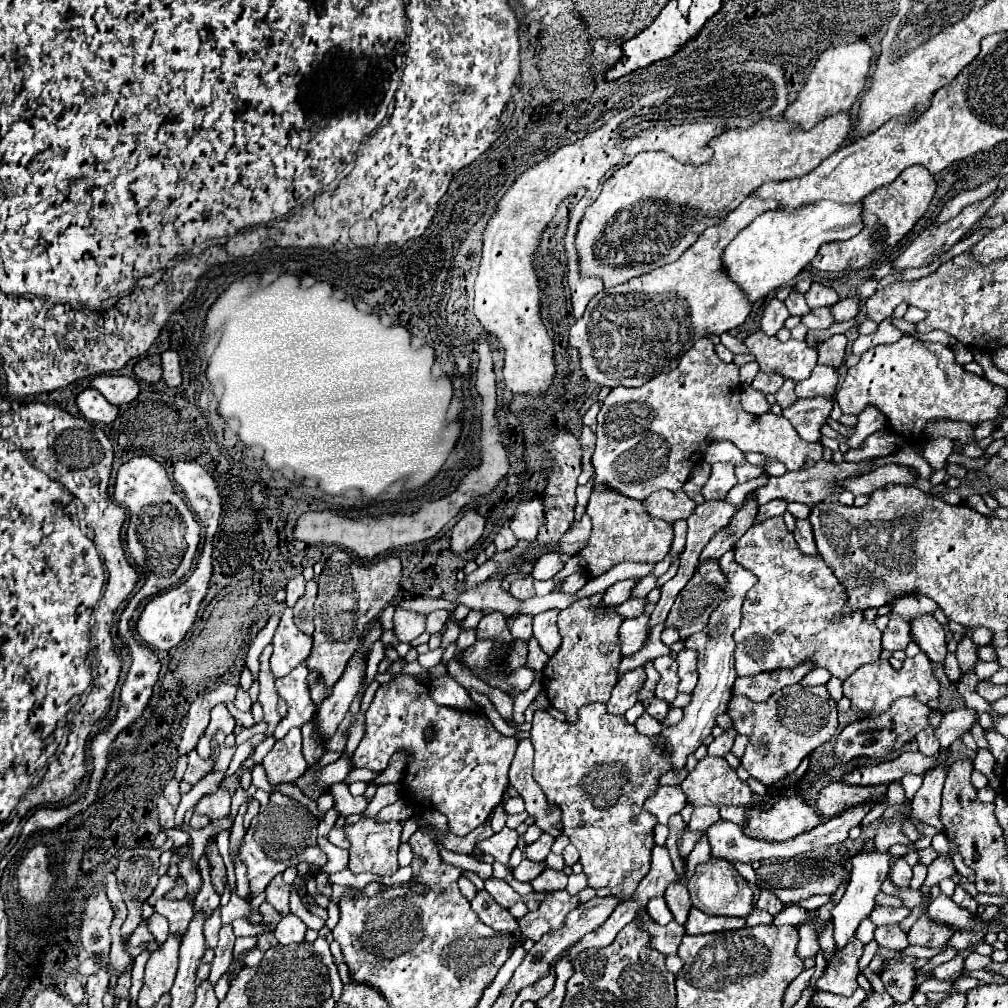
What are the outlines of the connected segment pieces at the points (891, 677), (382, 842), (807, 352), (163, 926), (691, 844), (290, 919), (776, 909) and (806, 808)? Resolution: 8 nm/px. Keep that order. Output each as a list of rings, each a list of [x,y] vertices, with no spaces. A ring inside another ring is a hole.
[[[921,652],[915,658],[907,658],[901,670],[893,670],[887,664],[887,660],[865,664],[865,668],[859,668],[859,672],[855,672],[851,678],[843,682],[843,690],[845,690],[845,696],[851,698],[853,706],[863,710],[865,714],[879,714],[887,710],[889,704],[899,696],[913,696],[919,702],[929,702],[933,698],[939,698],[939,680],[933,674],[933,664]]]
[[[361,818],[357,824],[347,826],[347,838],[351,840],[349,870],[355,874],[371,872],[379,876],[392,876],[397,872],[397,848],[401,844],[401,824],[381,822],[377,818]]]
[[[759,330],[745,340],[745,346],[757,358],[761,372],[779,372],[783,378],[795,382],[809,378],[817,364],[817,352],[805,340],[791,338],[789,342],[779,342]]]
[[[154,912],[148,919],[148,927],[159,945],[165,942],[169,935],[169,923],[164,916]]]
[[[685,830],[685,834],[677,840],[681,860],[687,860],[687,856],[691,854],[691,850],[695,848],[695,844],[697,844],[703,836],[705,836],[705,832],[691,832],[691,830]]]
[[[291,914],[291,916],[285,916],[277,924],[273,934],[283,946],[287,946],[287,944],[293,944],[293,942],[297,942],[297,944],[303,942],[305,940],[305,930],[307,930],[307,926],[295,914]]]
[[[763,888],[763,890],[761,890],[761,896],[759,896],[759,900],[757,900],[757,908],[767,910],[771,916],[775,916],[775,914],[779,914],[779,912],[781,912],[783,902],[773,894],[773,890]]]
[[[783,796],[769,812],[759,812],[759,808],[751,806],[747,808],[747,820],[747,836],[759,840],[789,840],[823,822],[821,814],[817,814],[817,810],[813,810],[801,796]]]

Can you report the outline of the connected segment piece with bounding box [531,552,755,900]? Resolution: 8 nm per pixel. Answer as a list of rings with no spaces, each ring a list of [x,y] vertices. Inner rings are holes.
[[[725,552],[725,556],[719,558],[719,564],[729,580],[727,582],[729,596],[711,614],[707,630],[697,632],[683,642],[685,648],[697,652],[699,682],[691,694],[691,702],[683,708],[683,720],[679,724],[665,728],[659,736],[647,738],[647,736],[639,734],[637,728],[625,720],[625,716],[609,714],[605,704],[581,706],[579,718],[573,724],[555,720],[547,710],[535,712],[535,718],[533,718],[533,728],[531,728],[531,742],[535,746],[533,778],[545,792],[549,806],[561,810],[563,834],[567,834],[571,844],[581,854],[579,862],[583,864],[583,872],[587,874],[587,886],[593,886],[595,890],[609,887],[611,892],[619,892],[619,896],[623,896],[623,900],[627,900],[627,896],[631,896],[631,892],[645,878],[645,874],[649,872],[649,866],[651,866],[651,850],[655,846],[653,828],[655,828],[657,820],[647,810],[643,810],[645,800],[657,792],[659,778],[663,774],[667,774],[671,770],[681,770],[685,766],[687,756],[693,754],[703,744],[703,740],[711,734],[711,728],[715,726],[715,718],[727,710],[727,700],[731,700],[731,696],[733,696],[733,682],[737,678],[733,632],[739,628],[741,604],[743,604],[747,590],[755,584],[755,576],[751,572],[747,572],[743,566],[735,564],[733,552]],[[657,744],[661,744],[663,748],[657,750],[655,748]],[[611,764],[619,764],[619,768],[627,768],[627,784],[623,784],[623,796],[619,796],[619,800],[615,800],[615,808],[595,808],[595,804],[591,804],[591,796],[587,796],[587,792],[583,792],[583,776],[587,776],[587,772],[591,772],[591,768],[611,768]]]

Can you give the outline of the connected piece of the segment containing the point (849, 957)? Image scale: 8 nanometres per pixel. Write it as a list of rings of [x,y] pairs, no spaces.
[[[833,920],[827,924],[817,924],[817,936],[827,962],[825,976],[817,980],[817,988],[839,996],[851,996],[857,988],[857,962],[863,954],[863,944],[857,938],[851,938],[847,946],[837,948],[833,940]]]

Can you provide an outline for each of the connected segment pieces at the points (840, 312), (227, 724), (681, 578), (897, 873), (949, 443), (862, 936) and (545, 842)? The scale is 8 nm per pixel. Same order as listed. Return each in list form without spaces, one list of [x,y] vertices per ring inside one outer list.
[[[847,298],[847,300],[839,300],[839,304],[835,304],[835,308],[831,308],[833,316],[837,322],[843,320],[851,320],[855,316],[859,316],[861,308],[859,308],[859,300],[857,298]]]
[[[219,704],[211,710],[211,722],[207,728],[207,736],[213,736],[217,730],[223,730],[225,734],[231,734],[235,730],[235,718],[231,716],[231,712],[227,710],[225,704]]]
[[[709,500],[709,502],[699,504],[699,506],[695,508],[695,512],[691,514],[691,518],[687,518],[689,530],[687,530],[687,544],[685,544],[685,552],[683,552],[683,558],[681,558],[681,566],[679,566],[677,576],[675,576],[675,578],[671,578],[669,582],[665,582],[665,584],[661,586],[661,600],[657,602],[655,612],[651,614],[651,628],[653,628],[655,624],[659,624],[659,622],[663,622],[663,620],[667,618],[667,614],[669,614],[669,610],[671,610],[673,602],[675,602],[677,592],[681,592],[681,590],[685,588],[685,584],[693,578],[693,574],[695,574],[695,570],[697,570],[697,566],[699,566],[701,550],[707,546],[707,542],[709,542],[709,540],[711,540],[711,538],[713,538],[721,528],[725,528],[725,526],[729,524],[729,520],[737,514],[737,510],[739,510],[739,508],[741,508],[741,506],[733,506],[733,504],[725,502],[725,500]]]
[[[895,860],[893,868],[891,868],[891,882],[895,888],[907,888],[909,882],[911,882],[911,866],[907,864],[907,860]]]
[[[937,438],[937,440],[929,440],[923,448],[923,458],[929,462],[929,466],[933,468],[933,472],[939,472],[945,468],[947,456],[953,452],[953,440],[949,438]]]
[[[865,918],[865,920],[859,924],[855,936],[857,936],[863,944],[867,944],[867,942],[873,940],[873,932],[875,932],[875,924],[873,924],[869,918]]]
[[[543,834],[537,842],[533,842],[531,846],[527,846],[525,848],[525,854],[527,854],[527,858],[531,860],[531,862],[545,862],[545,858],[547,858],[547,854],[551,852],[551,844],[553,844],[553,836],[549,836],[549,834]]]

